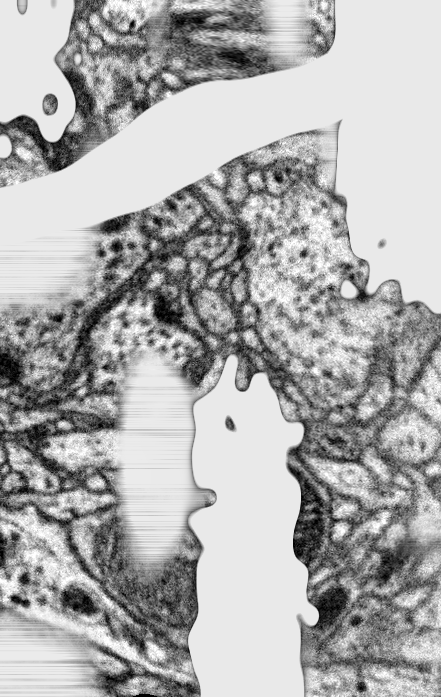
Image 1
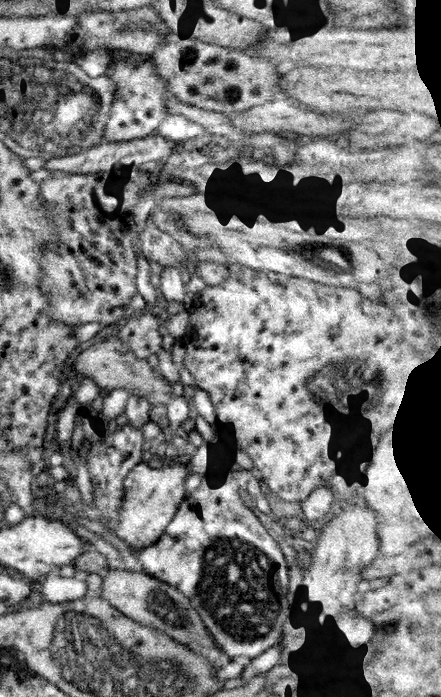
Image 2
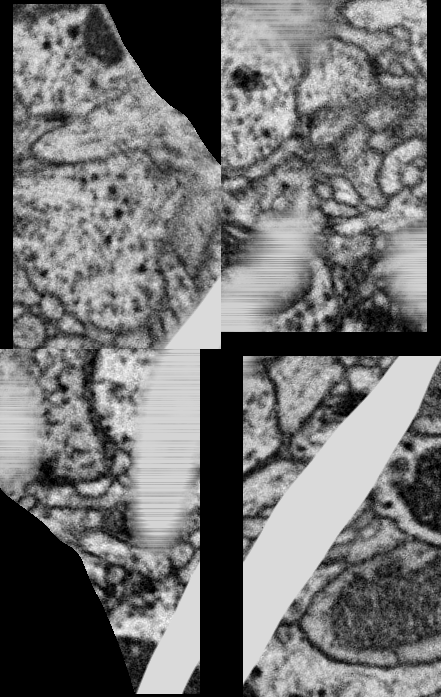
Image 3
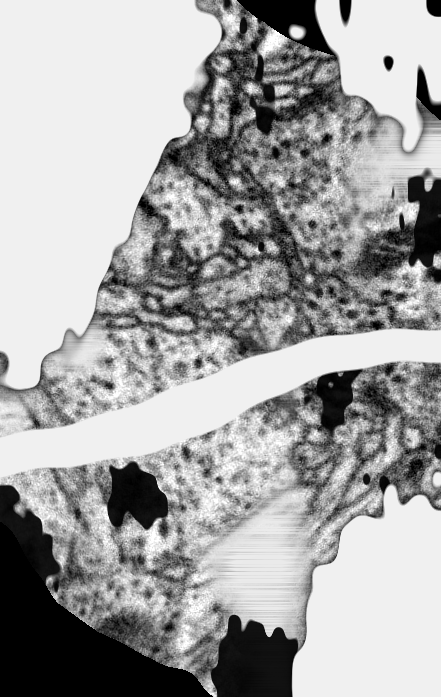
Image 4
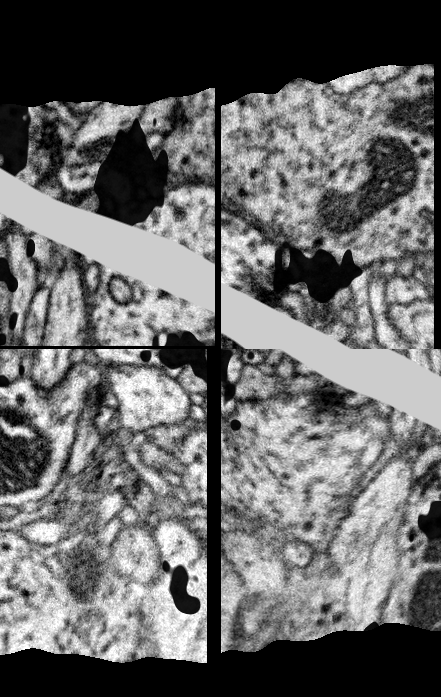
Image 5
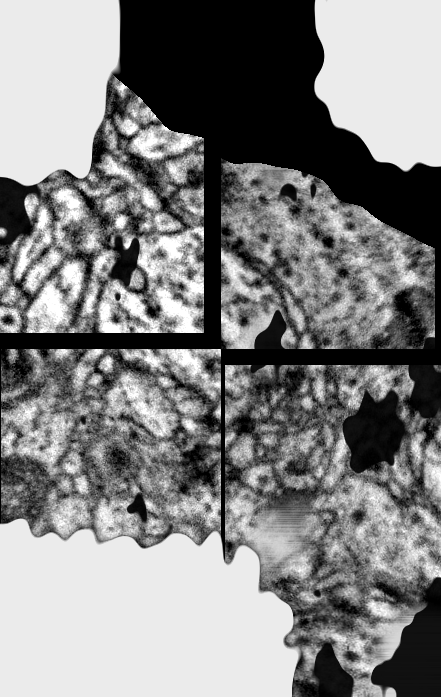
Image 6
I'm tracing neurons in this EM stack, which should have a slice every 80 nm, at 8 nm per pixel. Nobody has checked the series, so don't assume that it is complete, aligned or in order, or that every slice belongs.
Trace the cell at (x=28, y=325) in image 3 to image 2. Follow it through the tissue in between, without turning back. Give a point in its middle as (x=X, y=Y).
(x=110, y=365)

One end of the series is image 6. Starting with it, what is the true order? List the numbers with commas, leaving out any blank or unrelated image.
6, 5, 3, 1, 4, 2

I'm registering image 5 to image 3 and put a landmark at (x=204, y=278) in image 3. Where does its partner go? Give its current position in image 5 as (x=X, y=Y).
(x=174, y=541)

